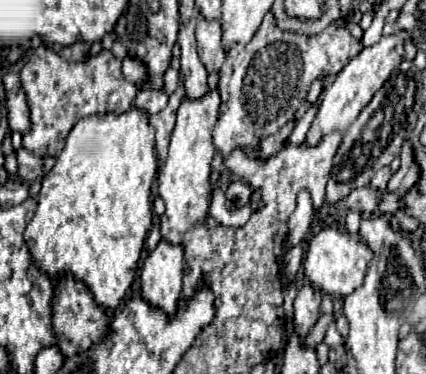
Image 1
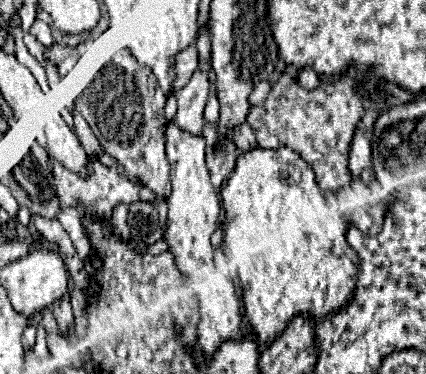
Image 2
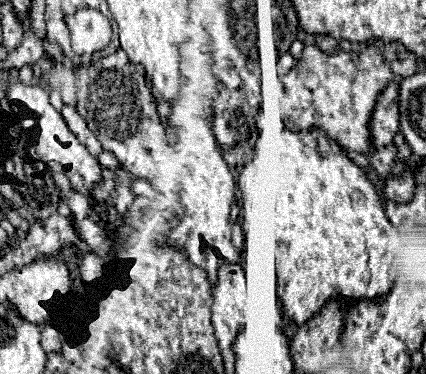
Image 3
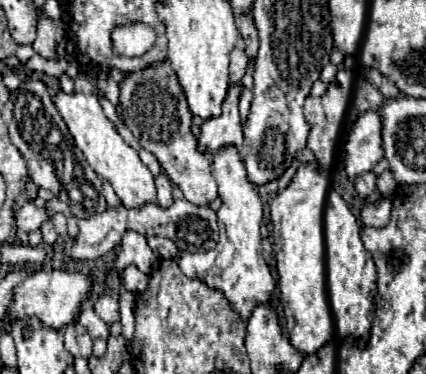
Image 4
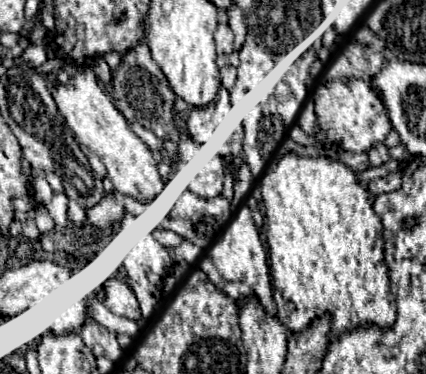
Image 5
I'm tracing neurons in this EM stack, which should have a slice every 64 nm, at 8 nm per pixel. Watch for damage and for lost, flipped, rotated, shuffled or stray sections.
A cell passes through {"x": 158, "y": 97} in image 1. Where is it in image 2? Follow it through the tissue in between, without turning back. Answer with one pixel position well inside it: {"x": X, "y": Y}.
{"x": 245, "y": 139}

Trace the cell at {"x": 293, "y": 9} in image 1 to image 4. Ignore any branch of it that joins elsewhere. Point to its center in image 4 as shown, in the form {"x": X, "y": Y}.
{"x": 134, "y": 41}

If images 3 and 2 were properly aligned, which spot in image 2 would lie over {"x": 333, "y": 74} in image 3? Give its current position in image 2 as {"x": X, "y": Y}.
{"x": 307, "y": 104}

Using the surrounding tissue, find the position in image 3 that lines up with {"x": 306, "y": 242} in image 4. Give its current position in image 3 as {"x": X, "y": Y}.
{"x": 296, "y": 220}

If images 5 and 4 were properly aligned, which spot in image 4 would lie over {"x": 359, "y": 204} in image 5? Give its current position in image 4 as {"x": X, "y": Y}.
{"x": 346, "y": 236}

